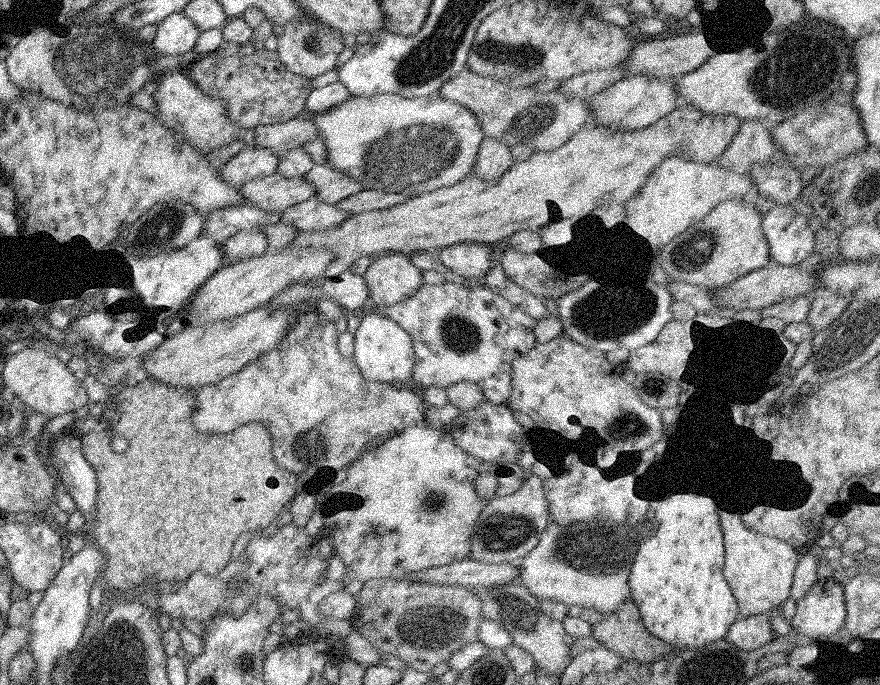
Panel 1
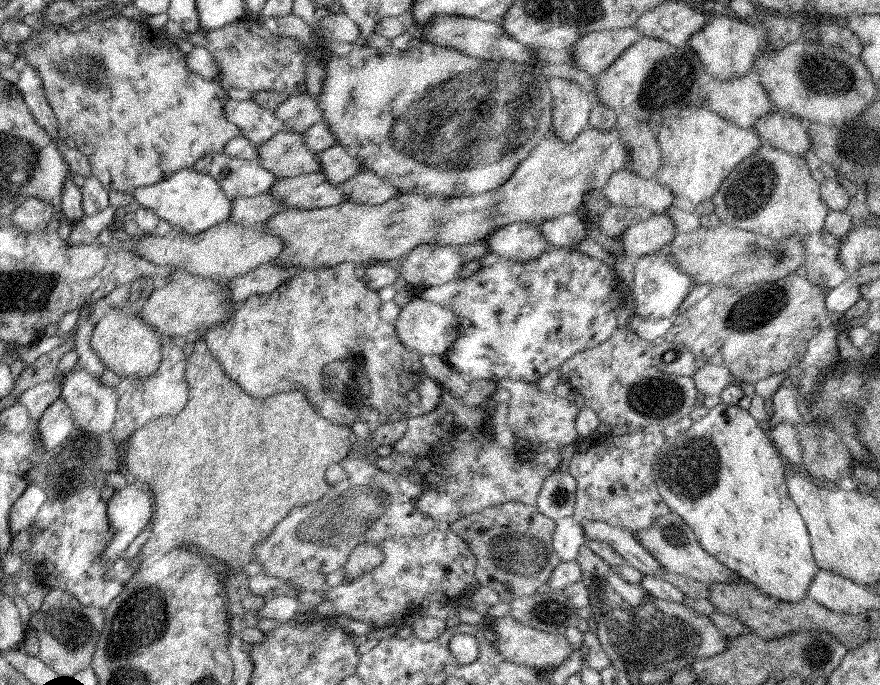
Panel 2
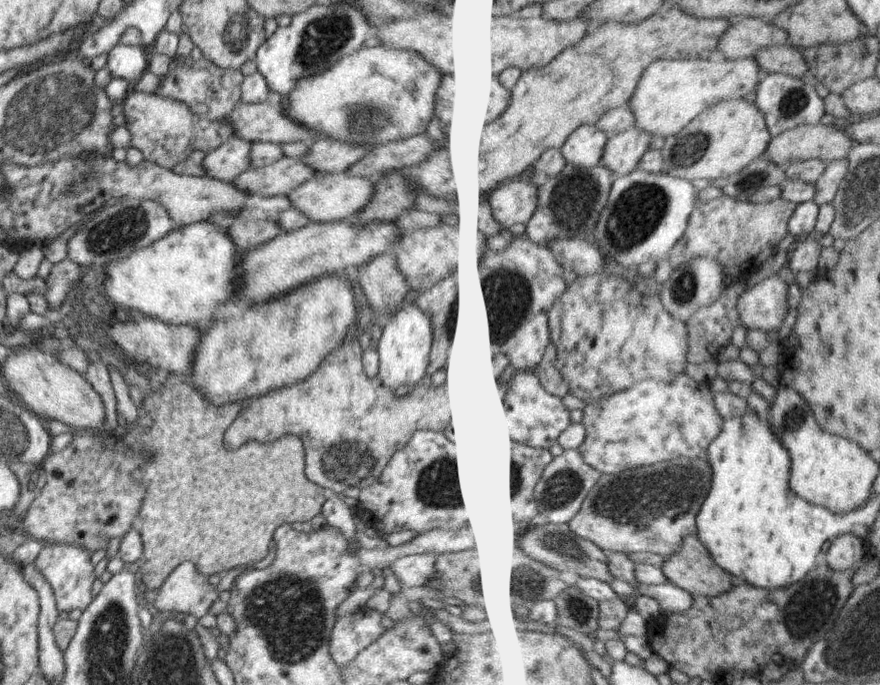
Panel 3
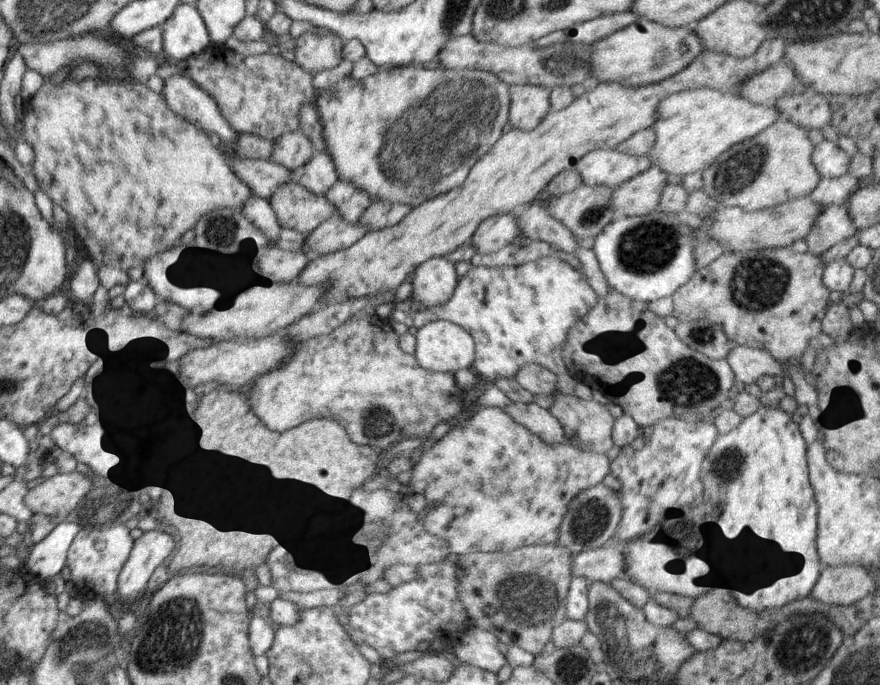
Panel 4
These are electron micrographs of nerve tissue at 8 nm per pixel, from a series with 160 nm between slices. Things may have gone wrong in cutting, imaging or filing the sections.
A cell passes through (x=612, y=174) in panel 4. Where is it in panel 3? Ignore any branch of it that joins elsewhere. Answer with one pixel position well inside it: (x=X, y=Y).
(x=585, y=147)

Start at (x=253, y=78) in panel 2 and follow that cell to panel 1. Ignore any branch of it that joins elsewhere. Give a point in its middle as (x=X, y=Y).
(x=262, y=93)

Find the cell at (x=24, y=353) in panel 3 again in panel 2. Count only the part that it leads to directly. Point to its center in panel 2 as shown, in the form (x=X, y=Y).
(x=134, y=349)

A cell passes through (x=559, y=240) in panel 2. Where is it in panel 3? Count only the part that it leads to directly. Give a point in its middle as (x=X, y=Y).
(x=576, y=254)

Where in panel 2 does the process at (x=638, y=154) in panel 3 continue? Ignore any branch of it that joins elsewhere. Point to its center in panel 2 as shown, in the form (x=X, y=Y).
(x=652, y=237)

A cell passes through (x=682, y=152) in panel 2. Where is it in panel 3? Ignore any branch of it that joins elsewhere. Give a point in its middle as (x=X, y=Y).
(x=671, y=94)

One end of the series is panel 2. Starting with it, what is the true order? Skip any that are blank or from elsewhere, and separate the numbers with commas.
2, 4, 1, 3

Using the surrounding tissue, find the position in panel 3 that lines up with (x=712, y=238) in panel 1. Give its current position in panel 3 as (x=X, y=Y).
(x=709, y=129)

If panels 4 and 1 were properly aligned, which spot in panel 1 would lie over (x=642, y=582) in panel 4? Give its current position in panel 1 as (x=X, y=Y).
(x=564, y=602)

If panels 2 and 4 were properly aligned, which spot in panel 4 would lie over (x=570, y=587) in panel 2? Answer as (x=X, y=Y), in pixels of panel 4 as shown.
(x=579, y=641)

